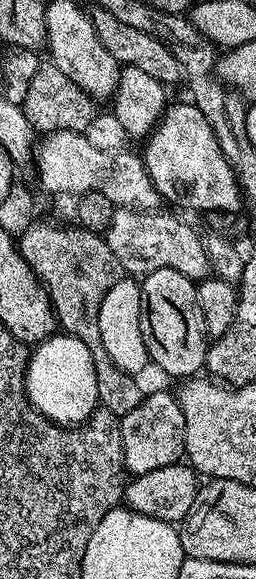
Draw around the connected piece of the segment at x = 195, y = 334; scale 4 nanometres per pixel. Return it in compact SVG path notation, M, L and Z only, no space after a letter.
M157 268L157 272L146 275L141 282L143 288L143 307L141 308L141 336L145 340L148 359L155 362L167 374L178 380L186 380L198 375L207 360L209 339L205 320L201 316L201 304L197 304L196 283L173 268Z

